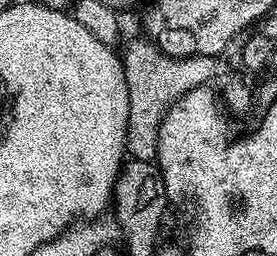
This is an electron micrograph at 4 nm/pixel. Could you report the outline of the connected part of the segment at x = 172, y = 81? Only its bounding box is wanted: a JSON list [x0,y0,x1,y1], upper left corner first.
[122,39,217,162]

